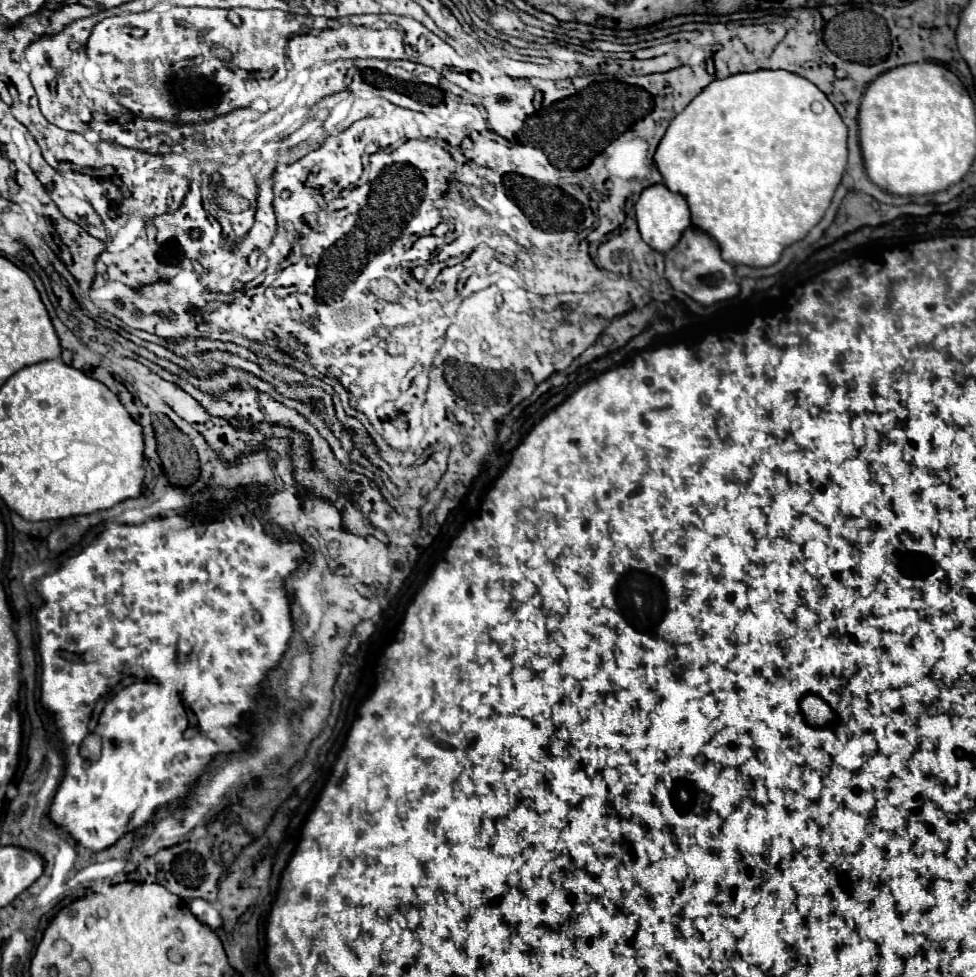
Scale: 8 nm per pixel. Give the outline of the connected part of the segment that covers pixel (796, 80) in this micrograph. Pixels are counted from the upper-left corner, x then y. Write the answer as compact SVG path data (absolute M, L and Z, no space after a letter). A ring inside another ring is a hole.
M756 70L756 72L744 72L744 74L734 74L728 76L724 80L714 80L710 82L668 126L664 138L660 140L656 154L654 154L654 162L658 172L664 178L664 184L670 192L678 192L686 198L690 214L692 214L692 226L704 230L706 234L710 234L722 252L722 258L728 264L746 264L746 266L754 266L754 268L768 268L772 264L776 264L780 260L780 254L784 248L788 248L790 244L802 240L824 216L824 212L830 206L830 200L834 196L836 186L842 180L844 168L846 168L846 158L848 158L848 150L846 150L846 124L842 122L840 114L836 112L836 108L832 106L832 102L826 98L826 94L814 86L810 80L786 72L786 70Z

